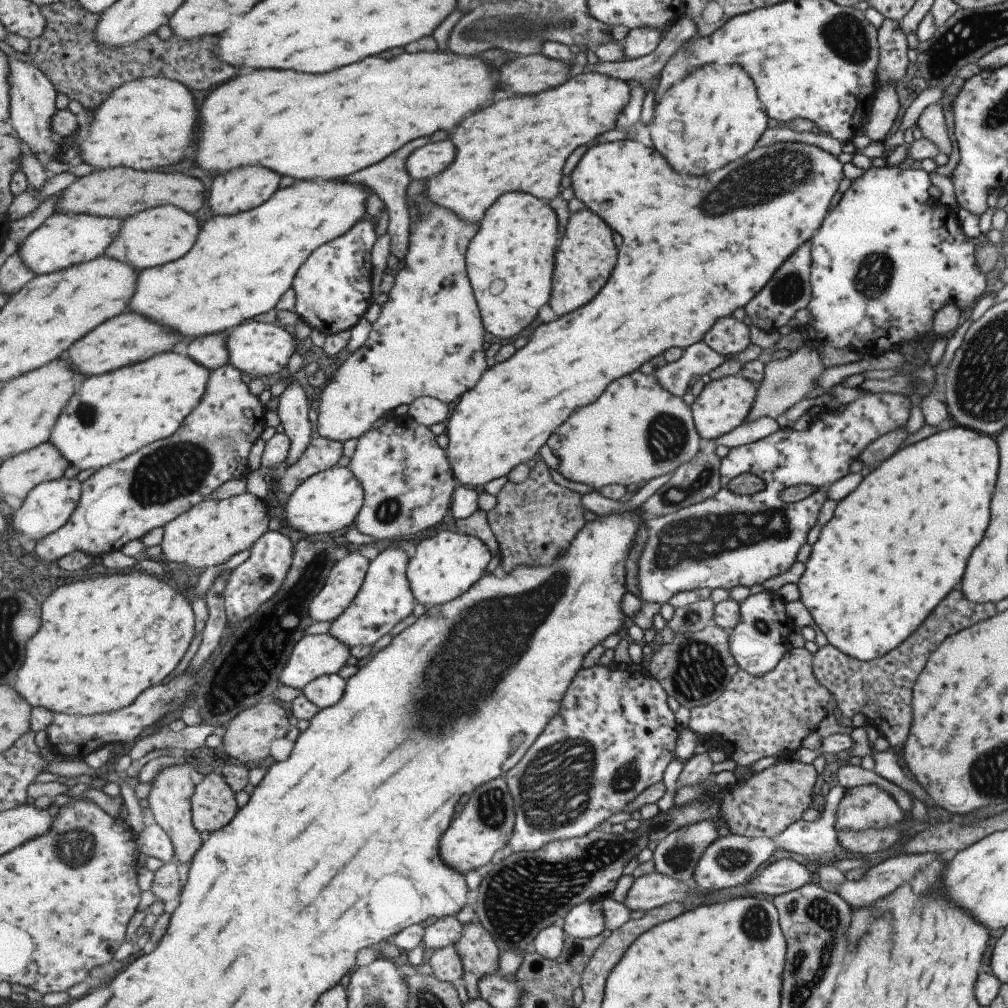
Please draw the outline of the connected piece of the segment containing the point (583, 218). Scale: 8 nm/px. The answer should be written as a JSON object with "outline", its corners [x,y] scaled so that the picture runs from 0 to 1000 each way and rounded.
{"outline":[[[584,206],[566,213],[552,254],[550,289],[545,302],[551,313],[561,313],[584,302],[604,280],[609,266],[613,264],[613,248],[608,240],[608,229],[598,215]]]}

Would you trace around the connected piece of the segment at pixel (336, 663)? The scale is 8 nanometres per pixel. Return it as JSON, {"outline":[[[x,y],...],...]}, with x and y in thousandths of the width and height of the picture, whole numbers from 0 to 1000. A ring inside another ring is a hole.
{"outline":[[[328,628],[303,630],[289,648],[279,680],[301,685],[320,670],[334,669],[349,650],[347,641]]]}

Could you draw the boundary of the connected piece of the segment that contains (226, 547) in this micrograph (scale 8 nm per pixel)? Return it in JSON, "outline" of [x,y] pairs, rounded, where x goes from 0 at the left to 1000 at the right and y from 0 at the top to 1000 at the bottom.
{"outline":[[[243,487],[226,495],[205,495],[163,522],[159,541],[163,552],[170,558],[181,558],[191,563],[219,562],[233,550],[249,544],[269,526],[267,515],[265,500],[249,488]]]}

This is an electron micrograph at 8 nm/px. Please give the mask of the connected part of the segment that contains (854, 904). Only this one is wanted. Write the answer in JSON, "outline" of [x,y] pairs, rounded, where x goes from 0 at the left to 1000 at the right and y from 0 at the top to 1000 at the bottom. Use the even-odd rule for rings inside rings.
{"outline":[[[914,847],[914,849],[890,849],[880,851],[878,855],[872,855],[859,861],[857,867],[851,873],[838,872],[828,880],[827,886],[838,894],[842,901],[858,901],[866,897],[868,893],[876,891],[882,883],[888,883],[892,875],[900,873],[906,865],[916,861],[926,851],[934,852],[937,849],[930,847]]]}

